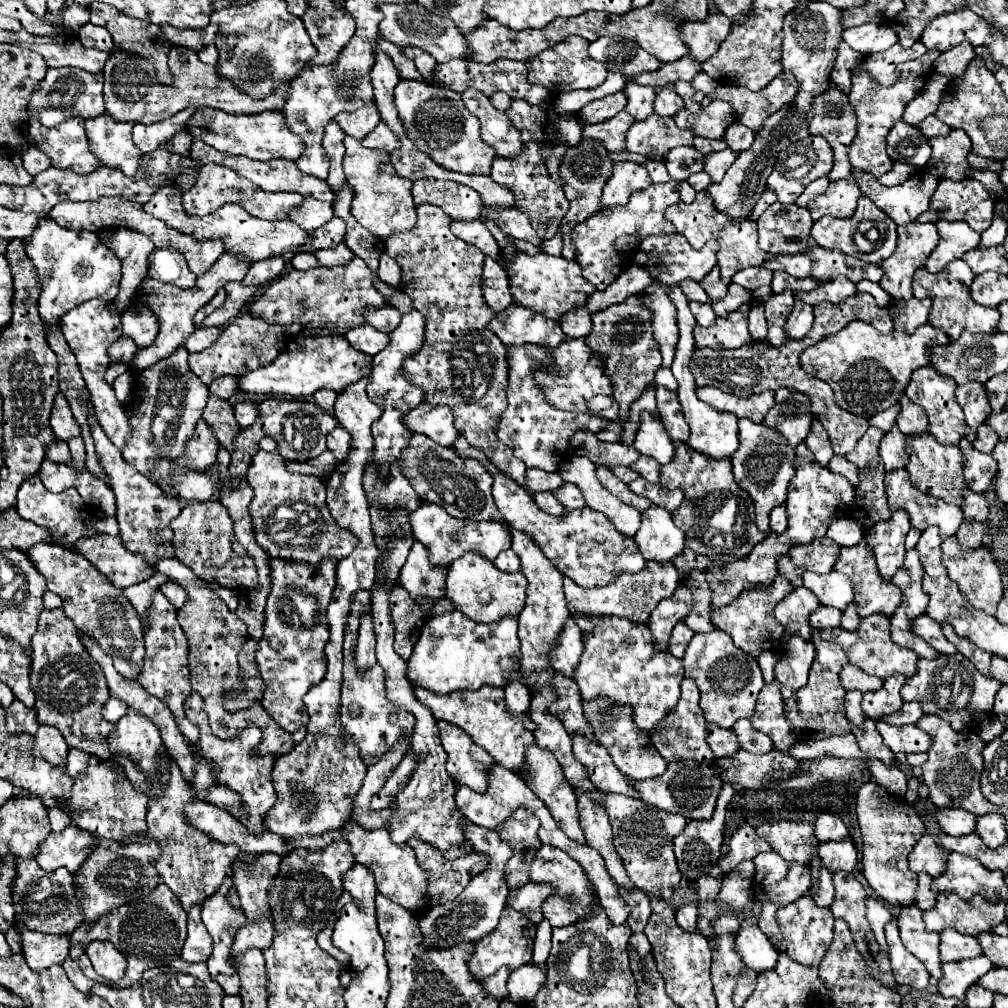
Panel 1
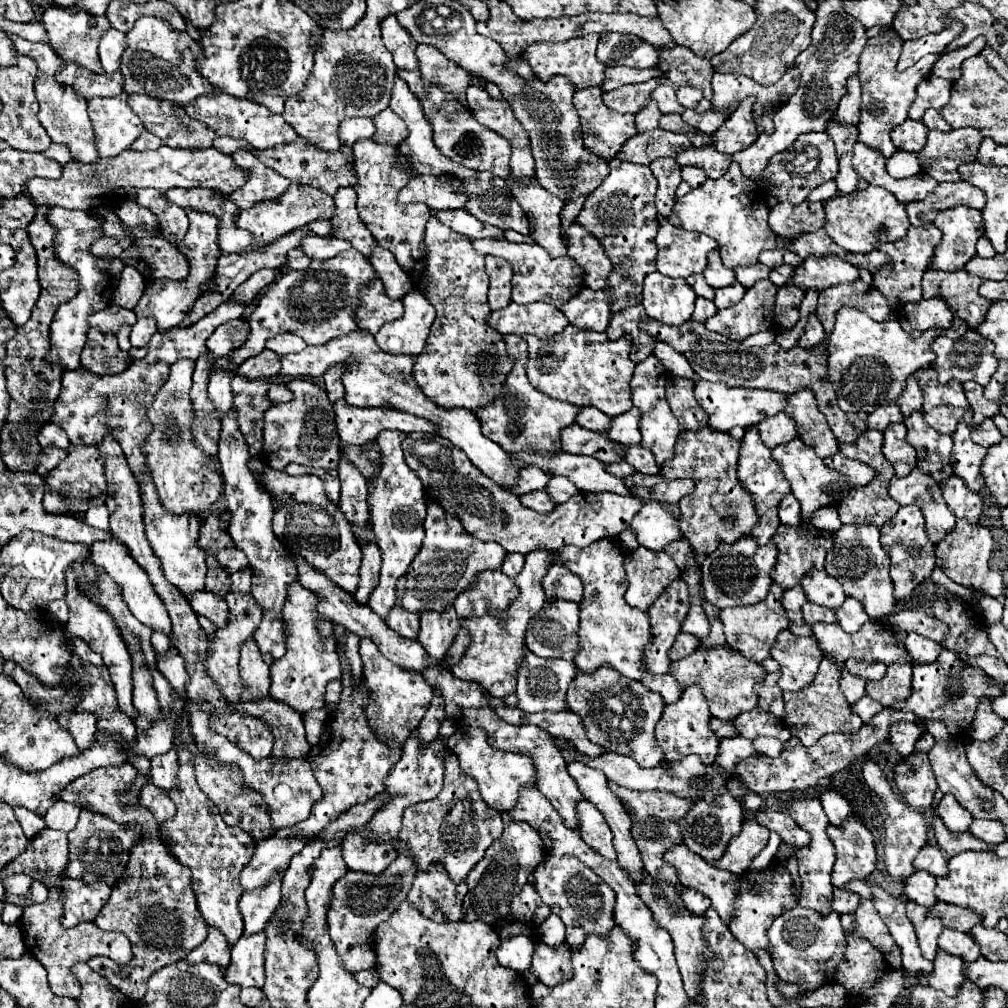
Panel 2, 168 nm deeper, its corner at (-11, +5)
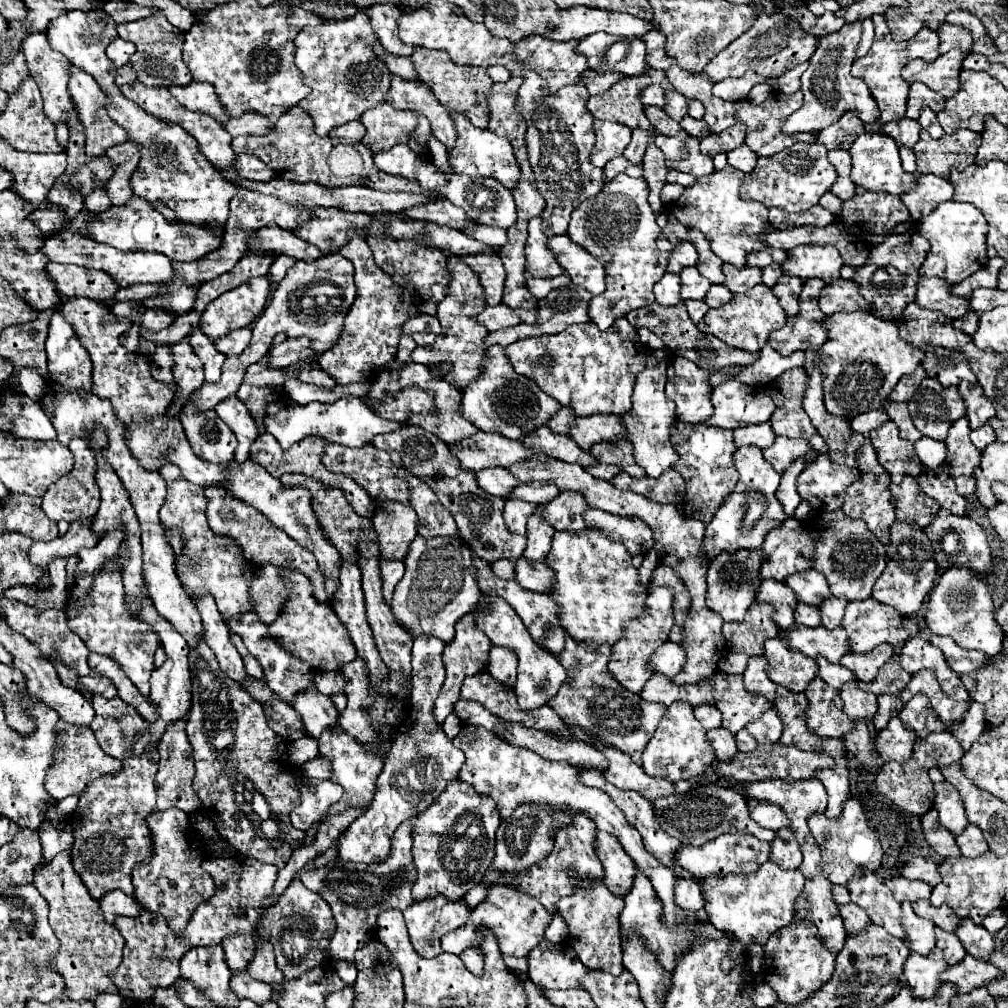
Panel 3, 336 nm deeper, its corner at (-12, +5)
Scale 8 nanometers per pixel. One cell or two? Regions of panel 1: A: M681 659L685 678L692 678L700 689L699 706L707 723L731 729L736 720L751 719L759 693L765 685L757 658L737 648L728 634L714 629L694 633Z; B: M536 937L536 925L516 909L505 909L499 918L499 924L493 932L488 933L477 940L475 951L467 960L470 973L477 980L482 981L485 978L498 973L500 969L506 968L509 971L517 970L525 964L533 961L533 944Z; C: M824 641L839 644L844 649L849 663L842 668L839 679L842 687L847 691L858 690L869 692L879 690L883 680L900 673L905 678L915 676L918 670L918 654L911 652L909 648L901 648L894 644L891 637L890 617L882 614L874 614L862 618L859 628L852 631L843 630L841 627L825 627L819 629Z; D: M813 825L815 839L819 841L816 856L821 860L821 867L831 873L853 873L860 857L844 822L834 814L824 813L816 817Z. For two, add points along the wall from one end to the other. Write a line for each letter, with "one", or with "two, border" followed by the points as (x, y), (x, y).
A: one
B: one
C: two, border (849, 663), (863, 669), (867, 673), (876, 675), (882, 681)
D: two, border (849, 836), (834, 840), (819, 843)

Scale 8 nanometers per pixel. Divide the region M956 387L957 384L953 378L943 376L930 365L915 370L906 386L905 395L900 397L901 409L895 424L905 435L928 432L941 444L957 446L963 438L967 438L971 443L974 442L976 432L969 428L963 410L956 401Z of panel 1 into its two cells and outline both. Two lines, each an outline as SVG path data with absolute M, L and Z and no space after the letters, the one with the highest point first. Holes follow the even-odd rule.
M928 365L912 372L911 380L909 380L905 391L905 396L926 412L929 422L928 434L932 435L932 437L941 444L954 446L957 446L957 444L960 443L960 439L963 438L967 438L971 443L976 440L976 432L972 431L972 428L969 428L963 410L961 406L958 405L958 401L956 401L956 387L957 384L953 378L943 376L936 372L936 370L933 370L932 366Z
M905 395L900 397L899 404L901 409L895 424L900 428L900 431L905 435L927 432L929 422L926 412Z

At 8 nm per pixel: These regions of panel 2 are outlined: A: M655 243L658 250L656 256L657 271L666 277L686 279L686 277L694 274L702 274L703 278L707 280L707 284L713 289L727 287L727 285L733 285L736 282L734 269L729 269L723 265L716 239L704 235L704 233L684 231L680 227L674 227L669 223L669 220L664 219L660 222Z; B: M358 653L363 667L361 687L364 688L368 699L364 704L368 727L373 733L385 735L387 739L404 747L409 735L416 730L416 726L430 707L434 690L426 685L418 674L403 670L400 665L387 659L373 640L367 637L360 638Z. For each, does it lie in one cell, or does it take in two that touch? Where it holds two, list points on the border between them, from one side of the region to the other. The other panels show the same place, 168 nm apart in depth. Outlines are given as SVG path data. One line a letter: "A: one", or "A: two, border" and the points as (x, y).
A: two, border (717, 250), (714, 249), (707, 256), (707, 262), (702, 273)
B: one

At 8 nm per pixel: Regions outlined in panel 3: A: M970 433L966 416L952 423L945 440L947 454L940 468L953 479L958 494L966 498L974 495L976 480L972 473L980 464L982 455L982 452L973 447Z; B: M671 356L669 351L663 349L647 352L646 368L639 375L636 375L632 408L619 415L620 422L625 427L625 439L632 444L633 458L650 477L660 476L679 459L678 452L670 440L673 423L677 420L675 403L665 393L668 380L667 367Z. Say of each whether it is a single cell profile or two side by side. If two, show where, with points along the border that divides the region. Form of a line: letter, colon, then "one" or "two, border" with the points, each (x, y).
A: one
B: one

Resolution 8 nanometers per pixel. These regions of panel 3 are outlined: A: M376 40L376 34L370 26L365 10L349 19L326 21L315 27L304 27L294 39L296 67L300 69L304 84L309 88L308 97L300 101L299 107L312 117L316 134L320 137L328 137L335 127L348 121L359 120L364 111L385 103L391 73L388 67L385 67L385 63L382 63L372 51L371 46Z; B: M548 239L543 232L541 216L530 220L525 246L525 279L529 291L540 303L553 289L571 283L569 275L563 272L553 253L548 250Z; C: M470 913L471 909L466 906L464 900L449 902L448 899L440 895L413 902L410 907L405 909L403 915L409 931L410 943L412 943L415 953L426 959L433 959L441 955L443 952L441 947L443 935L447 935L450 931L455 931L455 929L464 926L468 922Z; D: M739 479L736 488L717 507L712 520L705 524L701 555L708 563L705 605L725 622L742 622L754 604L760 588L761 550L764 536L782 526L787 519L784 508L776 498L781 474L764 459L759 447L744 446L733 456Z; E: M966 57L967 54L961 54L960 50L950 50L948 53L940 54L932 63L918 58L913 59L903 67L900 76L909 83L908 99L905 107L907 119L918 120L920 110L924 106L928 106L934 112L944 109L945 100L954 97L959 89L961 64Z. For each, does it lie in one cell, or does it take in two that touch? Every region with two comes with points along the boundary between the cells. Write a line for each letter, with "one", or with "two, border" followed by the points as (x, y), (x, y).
A: one
B: two, border (525, 272), (542, 278), (552, 278), (564, 273)
C: one
D: two, border (760, 549), (742, 548), (731, 553), (723, 551), (708, 563)
E: two, border (909, 84), (915, 81), (923, 82), (945, 99)

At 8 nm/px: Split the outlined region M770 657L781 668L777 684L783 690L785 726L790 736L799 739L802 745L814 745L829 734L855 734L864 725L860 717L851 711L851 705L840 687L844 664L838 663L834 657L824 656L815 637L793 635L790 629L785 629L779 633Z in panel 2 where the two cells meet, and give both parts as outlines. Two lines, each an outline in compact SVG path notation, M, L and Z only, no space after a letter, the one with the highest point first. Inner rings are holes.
M785 629L779 633L770 657L780 665L777 684L781 690L796 692L815 679L824 652L815 637L793 635L790 629Z
M824 656L815 679L809 683L809 686L796 692L783 692L785 726L790 736L799 739L802 745L814 745L819 739L829 734L855 734L864 725L860 717L851 711L851 705L840 687L844 670L844 664L838 663L834 657Z

